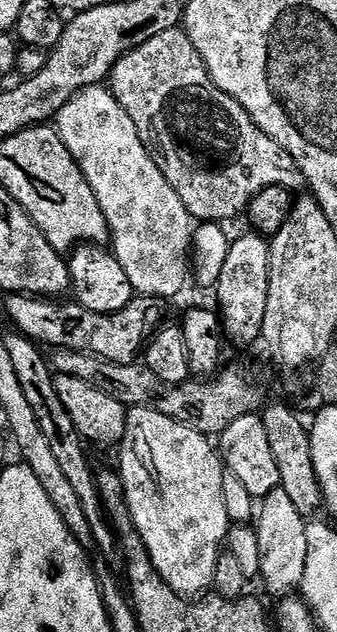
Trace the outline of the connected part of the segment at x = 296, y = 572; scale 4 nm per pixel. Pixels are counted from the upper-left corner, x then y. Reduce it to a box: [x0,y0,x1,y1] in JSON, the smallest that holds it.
[255,489,307,597]

